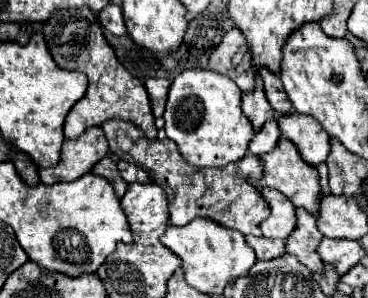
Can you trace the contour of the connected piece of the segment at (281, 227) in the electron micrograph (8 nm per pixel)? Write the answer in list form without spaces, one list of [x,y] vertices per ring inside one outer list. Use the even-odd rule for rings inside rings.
[[[260,188],[262,198],[270,206],[270,216],[260,224],[260,230],[266,238],[286,238],[296,228],[296,214],[294,206],[284,194],[276,192],[274,188]]]

